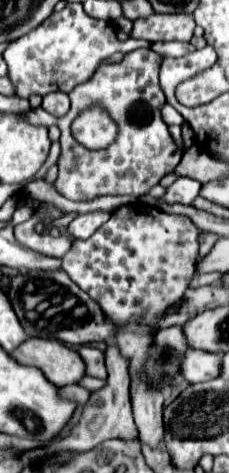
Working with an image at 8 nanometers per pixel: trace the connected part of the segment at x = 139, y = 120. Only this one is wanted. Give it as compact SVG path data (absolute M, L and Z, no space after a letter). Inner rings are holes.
M150 48L128 52L120 62L102 64L88 82L78 84L70 92L72 106L66 116L54 118L52 114L42 112L42 108L18 114L22 120L34 126L60 126L62 152L58 158L58 180L54 182L54 186L62 196L72 202L94 200L98 196L142 196L152 186L156 186L164 174L172 172L178 166L178 162L182 160L182 152L178 146L174 146L168 126L160 116L160 108L166 102L158 84L160 62L162 56L158 56ZM94 102L104 106L120 128L116 142L104 150L88 150L70 134L72 120Z

